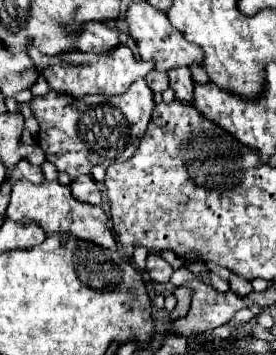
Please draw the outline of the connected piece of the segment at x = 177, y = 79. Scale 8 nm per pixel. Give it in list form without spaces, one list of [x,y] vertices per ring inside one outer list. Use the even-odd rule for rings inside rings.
[[[189,68],[169,70],[169,84],[175,90],[175,98],[181,102],[193,102],[193,78]]]

